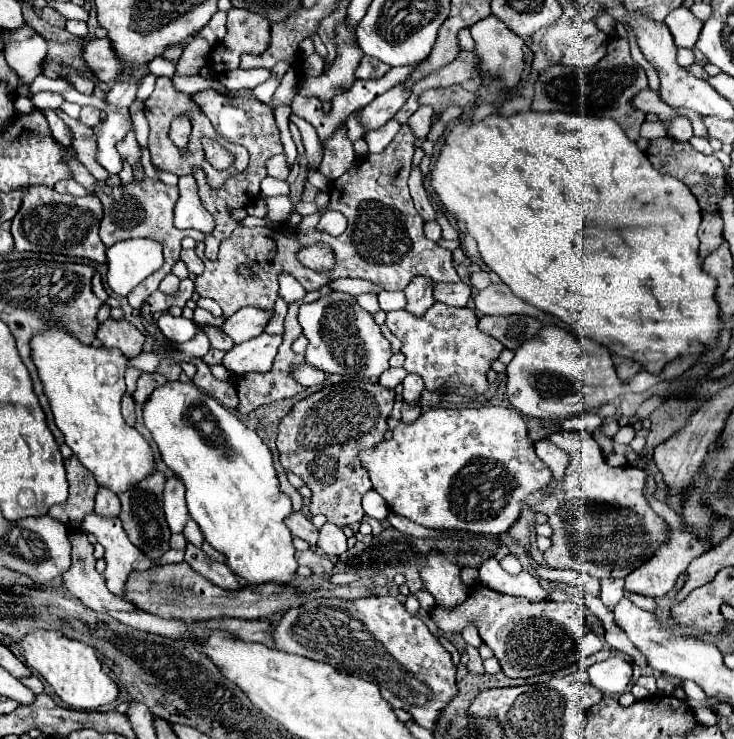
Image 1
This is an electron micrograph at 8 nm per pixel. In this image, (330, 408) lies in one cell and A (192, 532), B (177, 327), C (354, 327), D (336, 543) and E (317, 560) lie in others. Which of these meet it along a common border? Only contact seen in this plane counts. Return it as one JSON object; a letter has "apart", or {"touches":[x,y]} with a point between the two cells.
{"A":"apart","B":"apart","C":{"touches":[358,377]},"D":{"touches":[334,523]},"E":"apart"}

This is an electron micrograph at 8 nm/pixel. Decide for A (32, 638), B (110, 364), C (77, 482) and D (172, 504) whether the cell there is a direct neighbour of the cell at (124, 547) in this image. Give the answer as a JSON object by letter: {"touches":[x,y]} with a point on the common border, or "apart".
{"A":"apart","B":"apart","C":{"touches":[83,518]},"D":"apart"}

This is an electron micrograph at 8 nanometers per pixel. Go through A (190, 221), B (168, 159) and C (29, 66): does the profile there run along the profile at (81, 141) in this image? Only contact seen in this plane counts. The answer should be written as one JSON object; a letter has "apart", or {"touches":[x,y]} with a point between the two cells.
{"A":"apart","B":"apart","C":"apart"}

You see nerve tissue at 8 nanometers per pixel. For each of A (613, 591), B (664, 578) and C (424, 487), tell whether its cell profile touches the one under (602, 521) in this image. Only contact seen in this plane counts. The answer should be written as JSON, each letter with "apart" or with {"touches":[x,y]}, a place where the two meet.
{"A":{"touches":[612,578]},"B":{"touches":[651,556]},"C":{"touches":[532,494]}}

